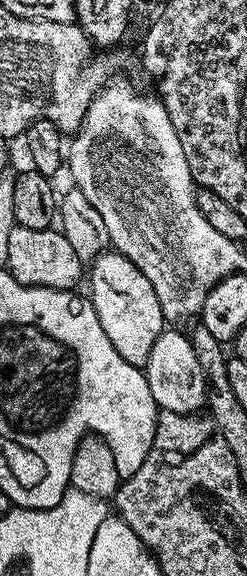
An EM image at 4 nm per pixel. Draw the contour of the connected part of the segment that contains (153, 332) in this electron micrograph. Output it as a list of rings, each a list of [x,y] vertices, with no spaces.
[[[114,250],[104,251],[96,256],[90,265],[89,276],[90,272],[91,293],[89,293],[89,299],[92,306],[95,307],[95,313],[109,338],[109,342],[115,347],[115,353],[130,364],[146,365],[157,338],[165,331],[165,324],[163,324],[165,317],[149,278],[145,278],[145,274],[141,274],[141,270],[137,270],[137,266],[133,266],[133,262],[129,262],[129,258],[125,258],[120,252]]]

